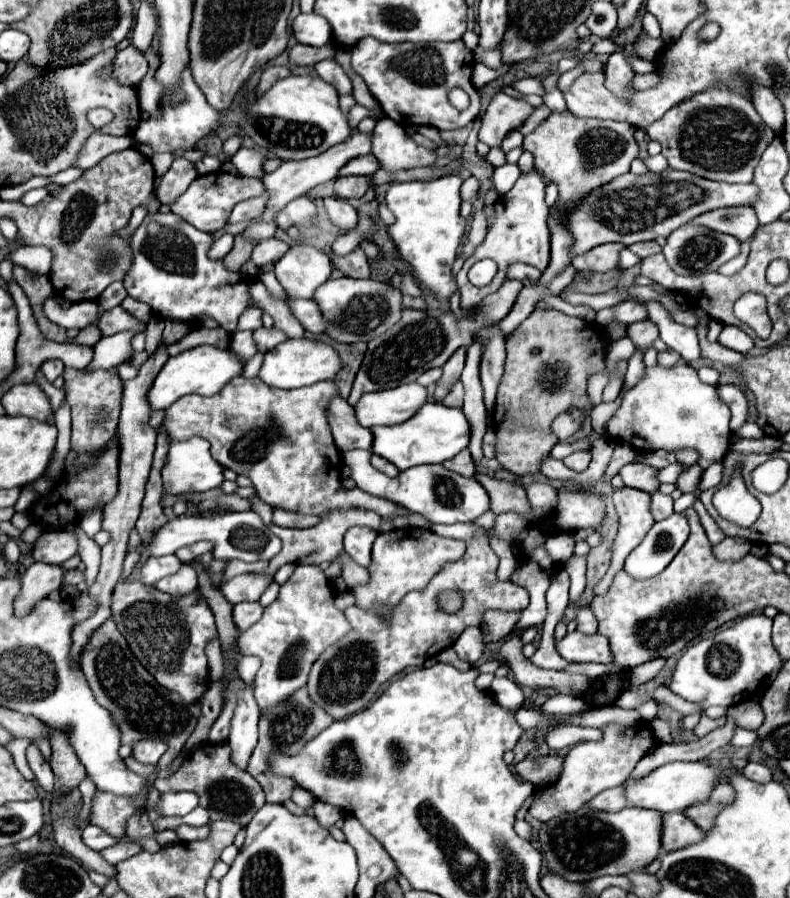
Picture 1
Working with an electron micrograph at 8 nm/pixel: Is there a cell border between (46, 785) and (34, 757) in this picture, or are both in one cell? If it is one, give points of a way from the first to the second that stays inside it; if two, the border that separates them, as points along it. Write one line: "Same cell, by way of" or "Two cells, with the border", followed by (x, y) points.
Same cell, by way of (42, 776)

